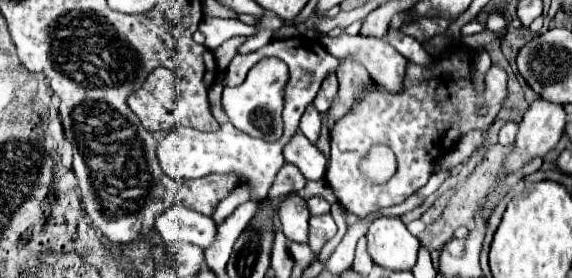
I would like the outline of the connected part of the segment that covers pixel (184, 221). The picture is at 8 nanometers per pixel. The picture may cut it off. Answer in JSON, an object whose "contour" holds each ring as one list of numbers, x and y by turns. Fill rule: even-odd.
{"contour":[[173,205,155,219,155,229,165,243,187,241,207,249,215,241,215,221,185,205]]}

